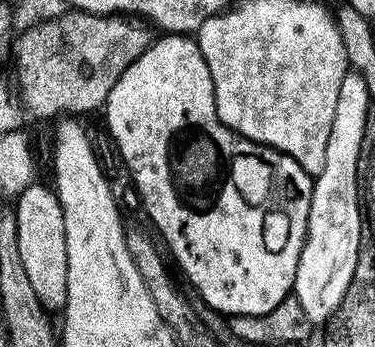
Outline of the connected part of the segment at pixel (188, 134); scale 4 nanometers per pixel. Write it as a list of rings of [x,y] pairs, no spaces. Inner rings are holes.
[[[165,35],[162,38],[162,41],[154,40],[149,49],[143,51],[123,71],[123,75],[119,76],[115,87],[111,87],[111,95],[103,106],[107,132],[115,139],[115,143],[127,163],[129,174],[133,177],[133,186],[137,189],[140,208],[142,210],[145,208],[146,215],[153,220],[154,227],[161,232],[162,239],[169,244],[174,259],[181,265],[182,271],[197,289],[198,295],[211,308],[225,313],[224,315],[254,317],[266,314],[267,311],[279,307],[279,303],[283,303],[283,299],[290,296],[292,292],[293,280],[299,267],[299,255],[303,251],[303,243],[307,235],[314,178],[295,158],[288,157],[286,153],[280,153],[277,149],[271,149],[267,145],[259,145],[227,128],[217,114],[215,82],[213,82],[214,70],[207,67],[206,54],[197,46],[196,40],[189,35]]]

